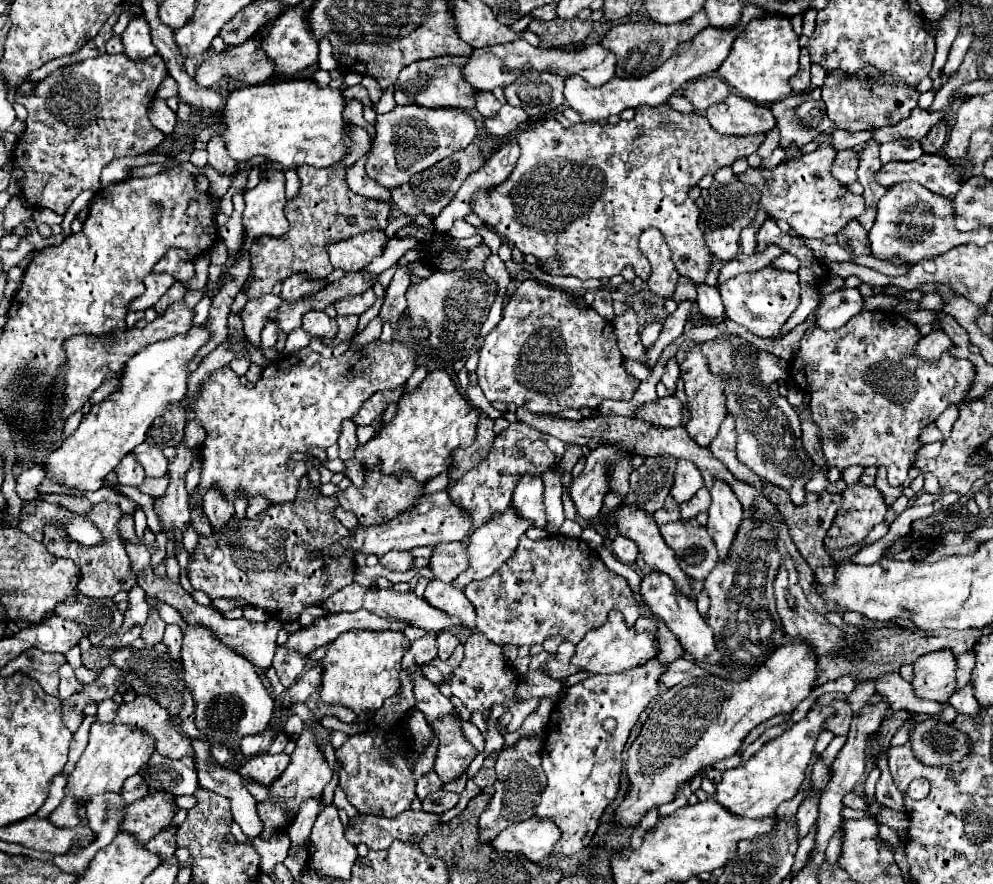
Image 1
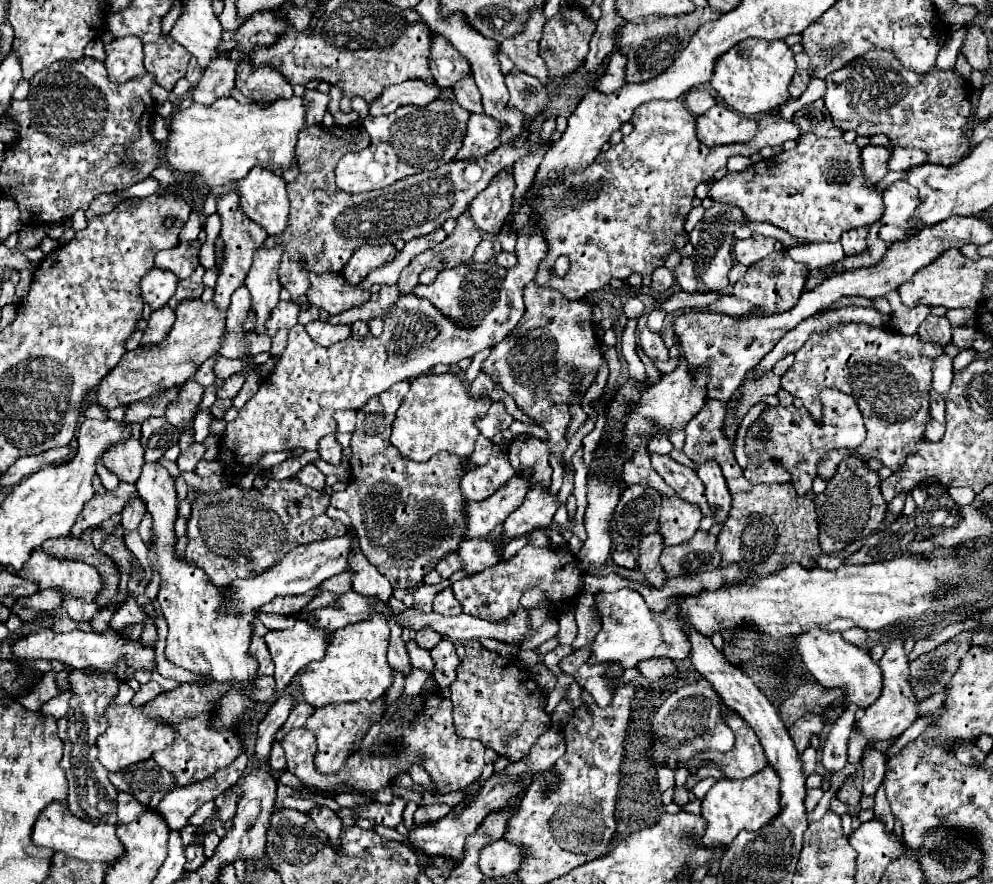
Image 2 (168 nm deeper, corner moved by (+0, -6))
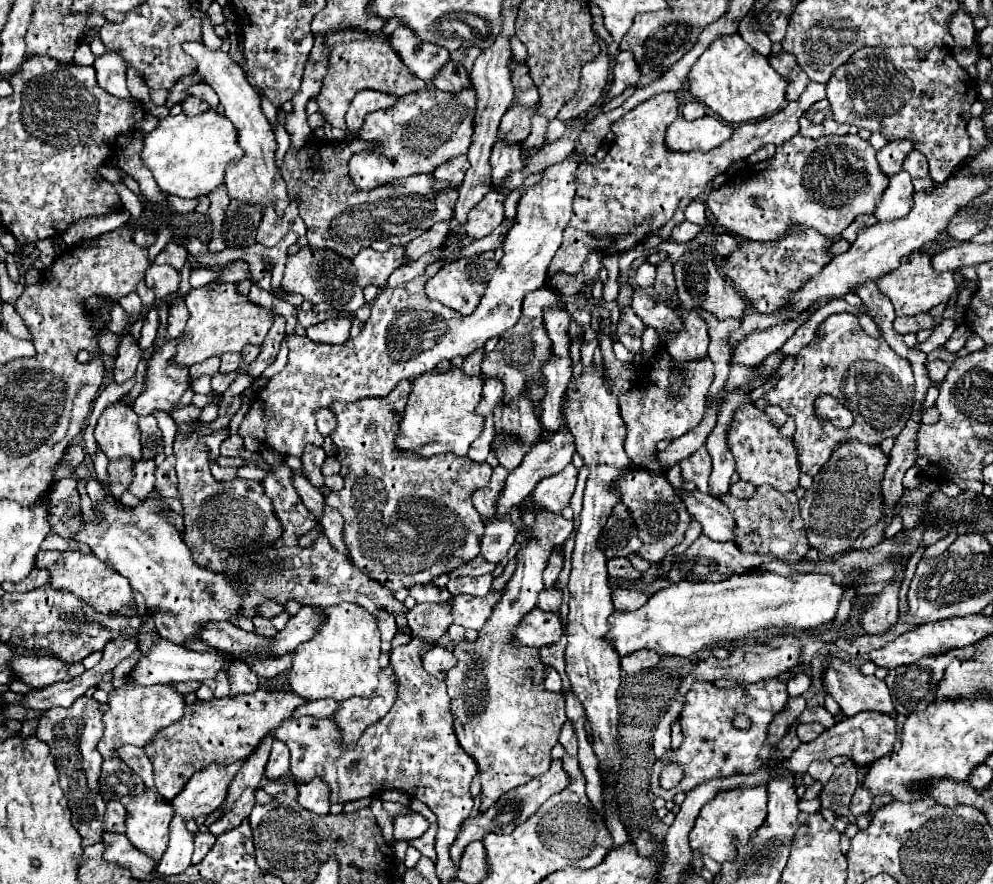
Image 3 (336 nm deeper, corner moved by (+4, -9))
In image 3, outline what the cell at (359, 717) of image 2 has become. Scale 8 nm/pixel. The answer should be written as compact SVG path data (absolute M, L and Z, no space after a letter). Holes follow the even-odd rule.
M388 665L378 673L378 689L374 697L350 697L348 701L340 703L338 713L332 717L342 729L344 747L352 745L352 741L360 739L360 733L376 723L380 717L388 713L388 709L396 701L396 675L394 669Z

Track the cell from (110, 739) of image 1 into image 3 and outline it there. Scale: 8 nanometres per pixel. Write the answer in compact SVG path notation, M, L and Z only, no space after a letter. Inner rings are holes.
M124 675L126 683L124 687L114 687L110 693L110 711L104 713L104 737L98 743L98 751L104 759L112 759L116 747L128 743L128 745L146 745L154 739L156 731L162 727L168 727L170 723L178 721L184 713L184 695L180 695L172 685L152 685L152 687L138 687L134 685L132 677Z

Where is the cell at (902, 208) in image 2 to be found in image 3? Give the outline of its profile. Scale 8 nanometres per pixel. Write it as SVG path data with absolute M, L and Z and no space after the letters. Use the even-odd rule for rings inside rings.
M906 171L892 175L880 201L876 203L876 211L874 211L876 219L892 221L904 217L912 209L912 193L914 193L912 177Z

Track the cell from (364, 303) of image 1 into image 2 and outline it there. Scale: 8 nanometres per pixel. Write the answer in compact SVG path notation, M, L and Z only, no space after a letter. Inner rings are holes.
M324 274L324 278L312 278L312 286L306 296L310 304L326 310L332 316L366 304L370 292L348 286L340 274Z

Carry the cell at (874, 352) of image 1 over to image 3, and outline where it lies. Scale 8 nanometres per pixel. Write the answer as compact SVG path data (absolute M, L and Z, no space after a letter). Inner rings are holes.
M836 313L828 317L820 325L824 335L816 337L810 345L806 345L800 351L800 357L796 357L796 365L790 375L780 377L780 381L764 395L768 405L778 405L784 409L786 415L794 417L796 421L796 433L794 433L794 447L798 453L798 465L802 473L816 475L818 469L828 461L832 449L836 449L838 441L844 439L858 439L868 445L878 445L886 437L898 437L900 431L904 429L906 421L910 419L912 405L914 405L914 375L912 367L906 359L898 357L884 339L874 339L864 333L864 329L858 323L858 317L852 313ZM820 395L832 395L836 397L852 415L854 423L850 429L836 429L830 421L820 423L814 411L814 401Z

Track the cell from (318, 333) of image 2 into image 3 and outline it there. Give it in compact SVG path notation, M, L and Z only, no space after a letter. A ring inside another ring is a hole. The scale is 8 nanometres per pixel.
M334 317L310 327L306 335L316 343L344 343L350 337L350 325L350 319Z

